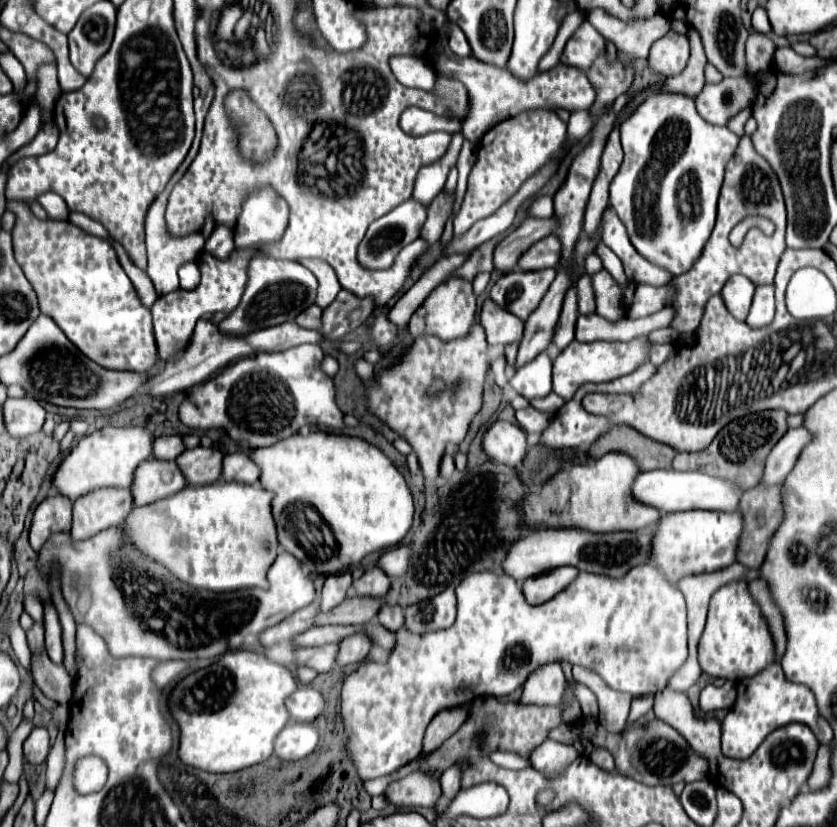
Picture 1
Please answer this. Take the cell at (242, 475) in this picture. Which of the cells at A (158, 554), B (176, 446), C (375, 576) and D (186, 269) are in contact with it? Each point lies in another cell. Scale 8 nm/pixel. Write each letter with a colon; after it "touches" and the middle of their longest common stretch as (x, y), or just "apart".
A: touches (239, 482)
B: apart
C: apart
D: apart

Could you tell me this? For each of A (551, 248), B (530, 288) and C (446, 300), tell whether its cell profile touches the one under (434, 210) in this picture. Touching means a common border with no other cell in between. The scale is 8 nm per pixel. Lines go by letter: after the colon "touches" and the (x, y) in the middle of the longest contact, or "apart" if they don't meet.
A: apart
B: apart
C: apart

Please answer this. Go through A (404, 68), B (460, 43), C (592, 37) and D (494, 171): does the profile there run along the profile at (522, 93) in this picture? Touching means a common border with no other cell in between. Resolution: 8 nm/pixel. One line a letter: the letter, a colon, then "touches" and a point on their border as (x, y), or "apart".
A: touches (431, 63)
B: touches (453, 52)
C: touches (571, 66)
D: touches (513, 116)

